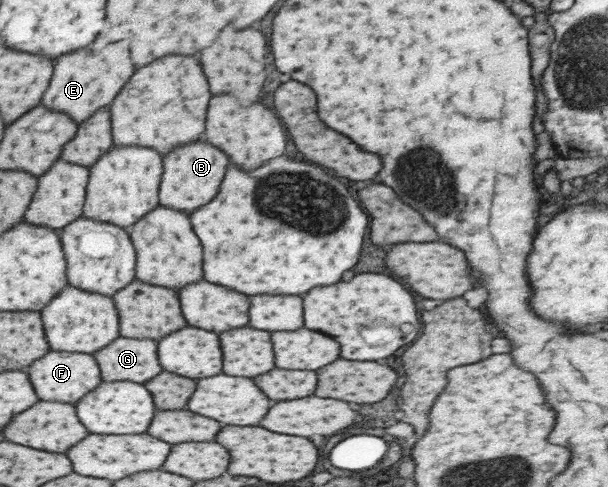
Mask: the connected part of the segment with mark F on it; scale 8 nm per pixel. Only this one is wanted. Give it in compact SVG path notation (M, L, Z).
M51 350L42 359L30 364L30 380L35 380L35 392L41 401L61 401L77 405L79 400L102 383L101 366L86 352L57 352Z

